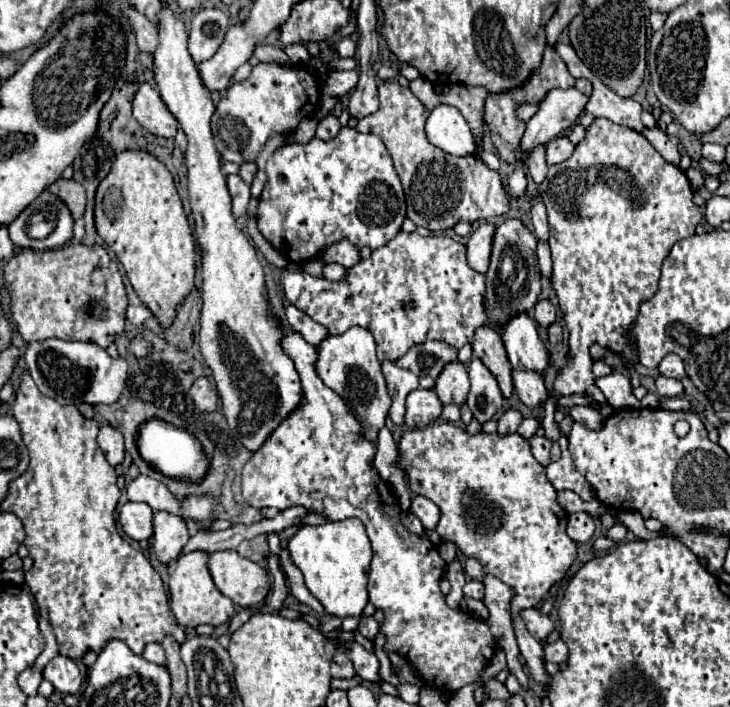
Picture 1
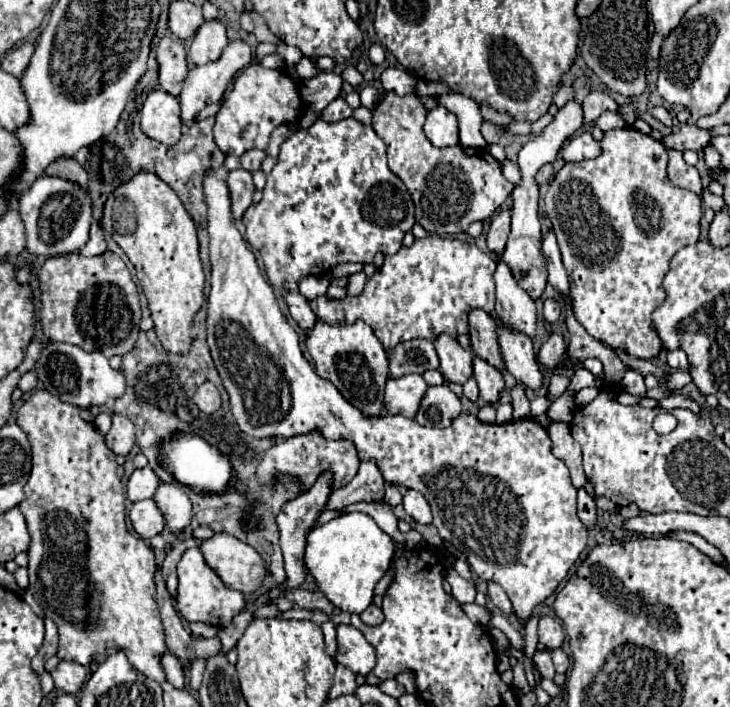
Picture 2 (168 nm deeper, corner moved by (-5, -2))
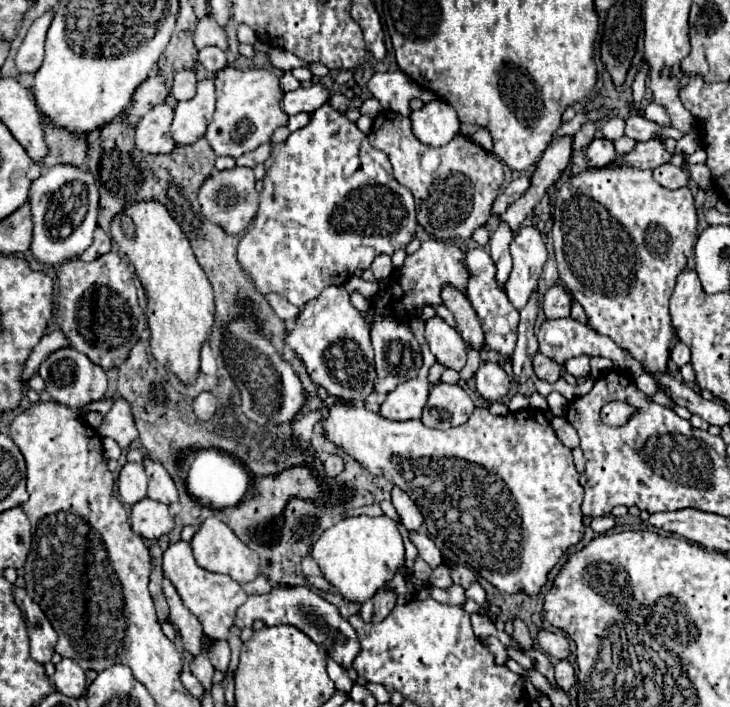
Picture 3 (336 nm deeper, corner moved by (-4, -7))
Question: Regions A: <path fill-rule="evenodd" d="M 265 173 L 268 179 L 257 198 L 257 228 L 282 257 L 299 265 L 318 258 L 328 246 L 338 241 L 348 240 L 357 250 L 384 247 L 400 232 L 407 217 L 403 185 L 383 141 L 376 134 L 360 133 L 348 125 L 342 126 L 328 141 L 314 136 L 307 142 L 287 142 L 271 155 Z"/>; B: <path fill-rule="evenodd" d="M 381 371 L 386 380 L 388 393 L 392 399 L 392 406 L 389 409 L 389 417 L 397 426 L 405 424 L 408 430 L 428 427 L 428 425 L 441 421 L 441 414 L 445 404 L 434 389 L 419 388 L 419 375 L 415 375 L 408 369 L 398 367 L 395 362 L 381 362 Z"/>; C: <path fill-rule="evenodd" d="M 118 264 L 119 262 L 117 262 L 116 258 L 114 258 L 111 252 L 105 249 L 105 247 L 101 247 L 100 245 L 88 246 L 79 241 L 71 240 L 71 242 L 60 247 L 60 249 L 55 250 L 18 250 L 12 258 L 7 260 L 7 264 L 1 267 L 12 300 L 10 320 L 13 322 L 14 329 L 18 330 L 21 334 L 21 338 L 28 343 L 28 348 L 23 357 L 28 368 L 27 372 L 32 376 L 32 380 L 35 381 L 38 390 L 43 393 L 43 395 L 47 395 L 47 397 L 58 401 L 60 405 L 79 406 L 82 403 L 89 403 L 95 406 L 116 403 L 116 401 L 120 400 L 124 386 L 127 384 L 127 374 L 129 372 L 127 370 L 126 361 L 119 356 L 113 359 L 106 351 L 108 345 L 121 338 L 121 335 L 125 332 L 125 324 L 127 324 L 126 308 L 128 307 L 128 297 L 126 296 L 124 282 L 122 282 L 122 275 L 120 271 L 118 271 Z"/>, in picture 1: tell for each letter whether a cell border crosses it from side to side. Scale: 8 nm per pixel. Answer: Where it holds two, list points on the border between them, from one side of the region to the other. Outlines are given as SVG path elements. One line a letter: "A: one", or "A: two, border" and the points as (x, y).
A: one
B: two, border (418, 388), (416, 387), (405, 398), (405, 423)
C: two, border (28, 344), (31, 341), (54, 337), (61, 340), (95, 342), (105, 349)

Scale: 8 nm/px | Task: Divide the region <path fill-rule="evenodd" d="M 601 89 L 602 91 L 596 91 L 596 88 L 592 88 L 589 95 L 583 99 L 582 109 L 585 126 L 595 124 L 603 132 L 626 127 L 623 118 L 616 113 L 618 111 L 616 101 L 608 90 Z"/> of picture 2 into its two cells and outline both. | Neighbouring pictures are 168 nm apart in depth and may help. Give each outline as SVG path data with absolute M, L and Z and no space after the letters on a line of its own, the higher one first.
M592 88L589 95L583 99L582 109L584 114L584 124L589 126L596 122L596 119L605 114L606 111L616 112L618 111L618 105L615 103L610 92L605 88L601 88L602 91L596 91L596 88Z
M606 111L605 114L601 114L596 122L593 124L597 125L601 131L610 131L610 129L618 129L621 127L626 127L625 121L623 118L618 115L616 112Z

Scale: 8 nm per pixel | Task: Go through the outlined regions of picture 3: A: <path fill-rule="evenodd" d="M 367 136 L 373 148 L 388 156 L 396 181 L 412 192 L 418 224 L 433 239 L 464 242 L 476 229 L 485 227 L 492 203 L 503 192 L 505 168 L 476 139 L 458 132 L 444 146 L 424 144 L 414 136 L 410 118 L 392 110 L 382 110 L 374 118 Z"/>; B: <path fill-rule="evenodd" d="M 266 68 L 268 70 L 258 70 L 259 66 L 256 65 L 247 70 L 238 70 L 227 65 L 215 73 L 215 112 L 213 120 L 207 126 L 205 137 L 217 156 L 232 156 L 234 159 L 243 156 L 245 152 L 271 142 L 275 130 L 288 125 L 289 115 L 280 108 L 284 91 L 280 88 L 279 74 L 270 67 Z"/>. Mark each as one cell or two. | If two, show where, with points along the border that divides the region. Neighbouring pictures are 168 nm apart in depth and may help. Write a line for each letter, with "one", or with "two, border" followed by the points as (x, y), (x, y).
A: one
B: one

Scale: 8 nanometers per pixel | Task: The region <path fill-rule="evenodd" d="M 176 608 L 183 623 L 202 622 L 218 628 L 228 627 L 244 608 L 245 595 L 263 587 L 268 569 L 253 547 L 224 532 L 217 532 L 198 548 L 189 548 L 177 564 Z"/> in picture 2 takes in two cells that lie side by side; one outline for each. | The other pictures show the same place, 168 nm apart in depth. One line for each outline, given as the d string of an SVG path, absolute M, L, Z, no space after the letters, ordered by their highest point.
M217 532L213 537L203 540L203 544L198 549L201 550L207 565L217 573L219 579L229 589L239 591L245 596L255 593L263 587L263 580L269 573L268 569L266 569L266 564L260 553L257 553L247 543L243 543L227 533Z
M189 548L183 553L176 572L178 575L176 608L185 624L201 621L218 628L228 627L232 619L247 606L244 595L225 586L217 573L207 565L198 548Z

